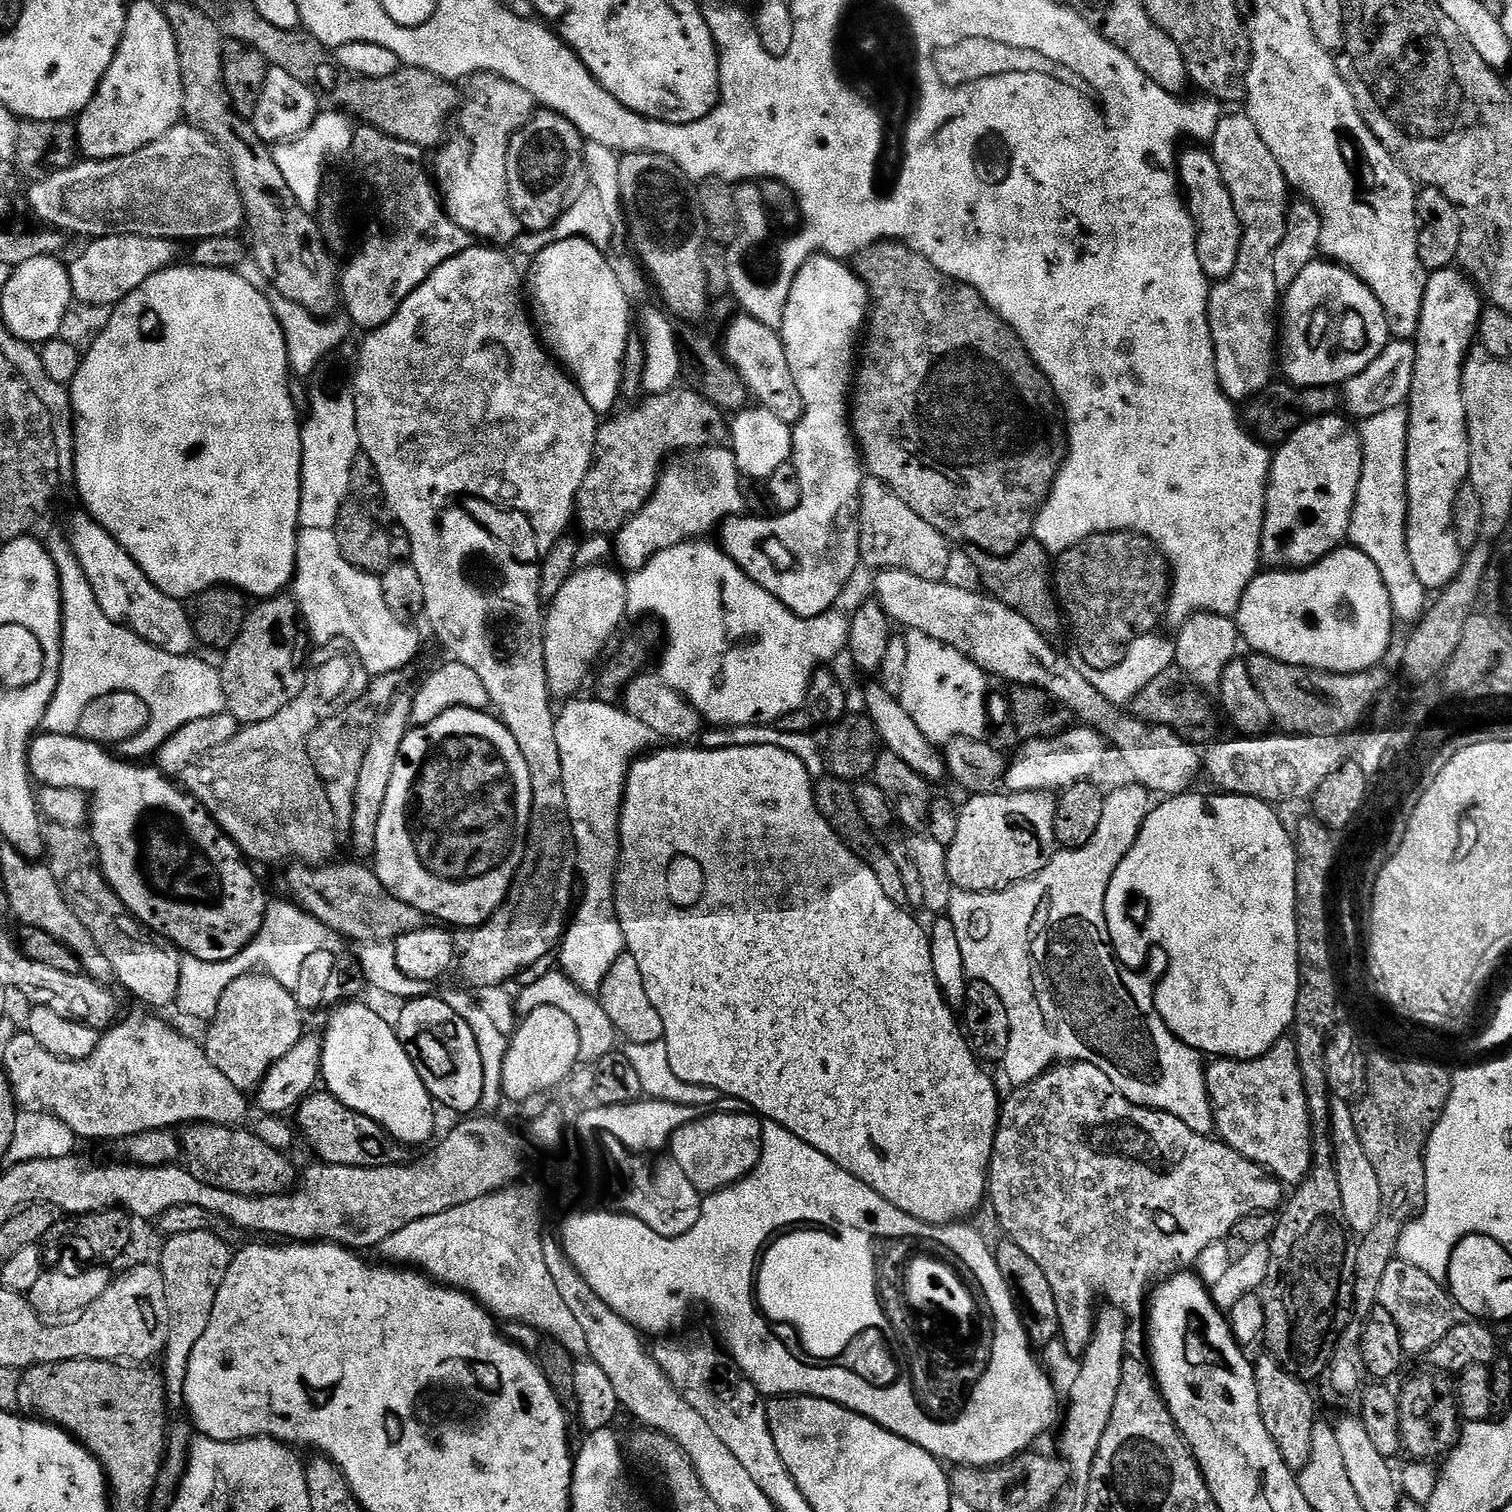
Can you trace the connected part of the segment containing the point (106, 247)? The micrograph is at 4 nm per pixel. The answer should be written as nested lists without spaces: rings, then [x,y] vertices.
[[[101,236],[76,261],[71,261],[68,273],[72,279],[72,295],[80,304],[115,306],[131,292],[138,290],[146,278],[158,274],[163,268],[177,263],[177,241],[153,236]]]

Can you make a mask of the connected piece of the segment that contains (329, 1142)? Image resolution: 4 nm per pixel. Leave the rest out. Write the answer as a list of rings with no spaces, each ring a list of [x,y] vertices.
[[[316,1090],[311,1094],[304,1097],[300,1102],[299,1108],[295,1109],[294,1117],[296,1116],[296,1124],[295,1127],[298,1129],[300,1127],[300,1132],[304,1135],[304,1140],[309,1144],[310,1147],[313,1148],[314,1151],[317,1152],[319,1159],[326,1164],[337,1164],[338,1166],[354,1166],[355,1168],[382,1168],[384,1166],[394,1166],[395,1164],[403,1164],[405,1161],[409,1159],[408,1152],[409,1149],[405,1147],[405,1145],[401,1144],[399,1140],[395,1140],[391,1134],[384,1127],[381,1126],[378,1122],[374,1122],[370,1118],[366,1118],[366,1114],[358,1114],[354,1110],[350,1110],[346,1105],[342,1102],[338,1102],[338,1098],[334,1098],[329,1094],[326,1090]]]

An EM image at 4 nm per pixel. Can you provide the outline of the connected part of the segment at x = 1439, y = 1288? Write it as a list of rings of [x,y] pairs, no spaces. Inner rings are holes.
[[[1398,1258],[1392,1260],[1390,1266],[1386,1266],[1386,1274],[1382,1274],[1378,1304],[1379,1307],[1386,1310],[1386,1314],[1390,1314],[1394,1326],[1398,1326],[1398,1334],[1402,1338],[1404,1354],[1408,1358],[1412,1358],[1412,1356],[1423,1357],[1431,1348],[1438,1346],[1438,1342],[1442,1342],[1442,1338],[1446,1338],[1446,1334],[1454,1323],[1454,1317],[1452,1317],[1454,1304],[1446,1291],[1445,1285],[1439,1280],[1430,1278],[1430,1274],[1422,1274],[1422,1270],[1418,1270],[1418,1266],[1410,1266],[1410,1262],[1402,1262]]]

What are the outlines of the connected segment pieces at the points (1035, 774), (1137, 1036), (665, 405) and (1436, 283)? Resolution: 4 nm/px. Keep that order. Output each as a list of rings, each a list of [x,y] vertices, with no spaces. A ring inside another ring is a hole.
[[[1069,727],[1061,736],[1049,740],[1025,740],[1015,749],[1016,757],[1007,761],[1003,787],[1008,792],[1051,792],[1087,781],[1104,764],[1104,737],[1092,728]]]
[[[1128,782],[1125,788],[1116,788],[1109,791],[1104,797],[1102,806],[1102,822],[1098,822],[1098,830],[1094,830],[1094,838],[1083,844],[1081,848],[1064,848],[1053,851],[1048,858],[1048,865],[1042,869],[1037,876],[1031,880],[1024,880],[1009,888],[1003,888],[1001,892],[962,892],[953,891],[950,904],[946,913],[947,919],[954,922],[954,930],[958,930],[958,943],[962,949],[962,962],[964,971],[972,980],[986,982],[986,986],[994,986],[998,998],[1002,998],[1002,1006],[1006,1006],[1010,1018],[1010,1042],[1006,1046],[1006,1054],[1002,1061],[1004,1076],[1012,1083],[1012,1086],[1029,1084],[1036,1080],[1049,1068],[1061,1062],[1075,1062],[1077,1064],[1089,1064],[1098,1066],[1114,1082],[1116,1091],[1120,1092],[1130,1102],[1144,1105],[1146,1108],[1164,1111],[1190,1126],[1200,1136],[1208,1136],[1213,1131],[1212,1122],[1212,1100],[1208,1097],[1208,1077],[1206,1075],[1206,1064],[1201,1053],[1194,1051],[1189,1044],[1184,1044],[1166,1026],[1166,1022],[1158,1014],[1155,999],[1133,998],[1129,988],[1122,980],[1119,961],[1112,949],[1112,939],[1109,936],[1108,923],[1106,922],[1106,890],[1110,886],[1110,878],[1114,878],[1114,870],[1122,862],[1122,858],[1134,846],[1134,842],[1140,833],[1140,827],[1144,824],[1150,811],[1150,793],[1147,788],[1135,783]]]
[[[676,386],[666,393],[645,395],[643,399],[644,401],[637,408],[632,408],[621,416],[613,415],[608,418],[613,420],[608,420],[605,424],[603,421],[599,425],[592,467],[589,468],[578,490],[574,509],[575,523],[580,523],[581,530],[589,537],[611,537],[621,528],[626,527],[638,514],[638,510],[642,510],[644,503],[651,498],[652,491],[656,489],[656,482],[669,458],[675,457],[677,453],[683,454],[689,450],[711,448],[725,443],[725,413],[689,387]]]
[[[1455,267],[1443,268],[1428,277],[1426,294],[1422,298],[1420,325],[1414,337],[1416,361],[1414,382],[1408,396],[1408,449],[1406,450],[1406,478],[1408,479],[1408,521],[1406,546],[1410,550],[1410,566],[1418,574],[1425,590],[1439,590],[1455,578],[1464,565],[1465,553],[1458,546],[1456,532],[1452,529],[1454,498],[1468,480],[1470,442],[1468,419],[1462,394],[1462,370],[1468,353],[1473,351],[1477,339],[1476,327],[1480,325],[1482,297],[1475,284]]]

